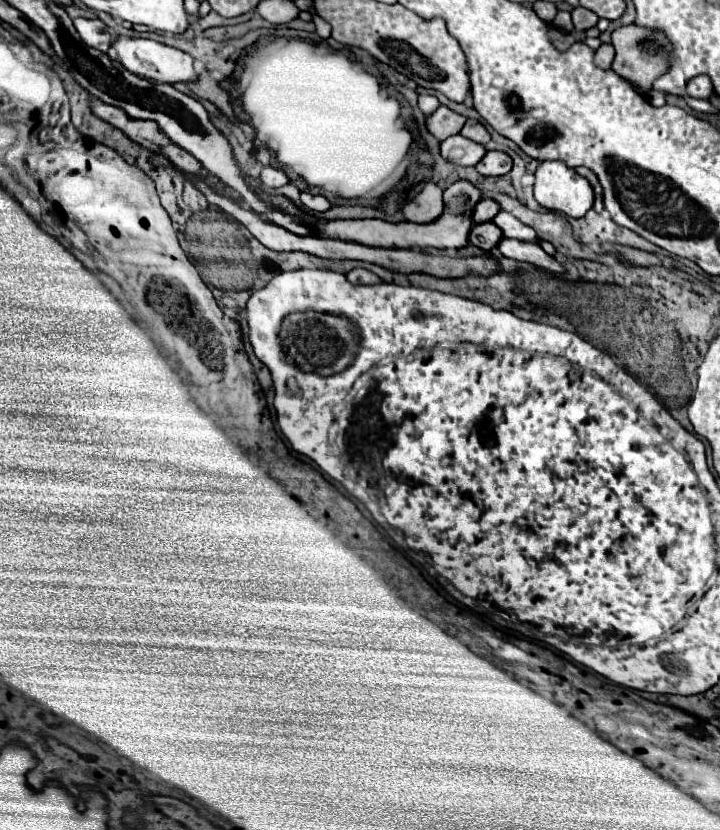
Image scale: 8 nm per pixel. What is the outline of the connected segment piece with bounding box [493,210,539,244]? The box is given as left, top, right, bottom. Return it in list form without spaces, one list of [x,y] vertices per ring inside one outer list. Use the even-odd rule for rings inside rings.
[[[501,210],[495,220],[493,220],[505,234],[505,238],[513,238],[513,240],[519,240],[519,242],[533,242],[533,244],[539,244],[539,236],[537,232],[531,228],[531,226],[525,226],[523,222],[519,222],[515,216],[511,216],[509,212]]]

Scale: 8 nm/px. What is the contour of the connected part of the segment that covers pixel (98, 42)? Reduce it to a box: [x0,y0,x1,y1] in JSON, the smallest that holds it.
[73,18,111,52]

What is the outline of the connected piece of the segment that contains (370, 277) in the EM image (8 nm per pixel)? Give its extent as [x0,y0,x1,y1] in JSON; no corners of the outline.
[347,268,381,284]

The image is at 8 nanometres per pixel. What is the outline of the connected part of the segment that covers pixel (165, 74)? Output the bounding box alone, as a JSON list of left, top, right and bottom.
[113,38,197,84]

